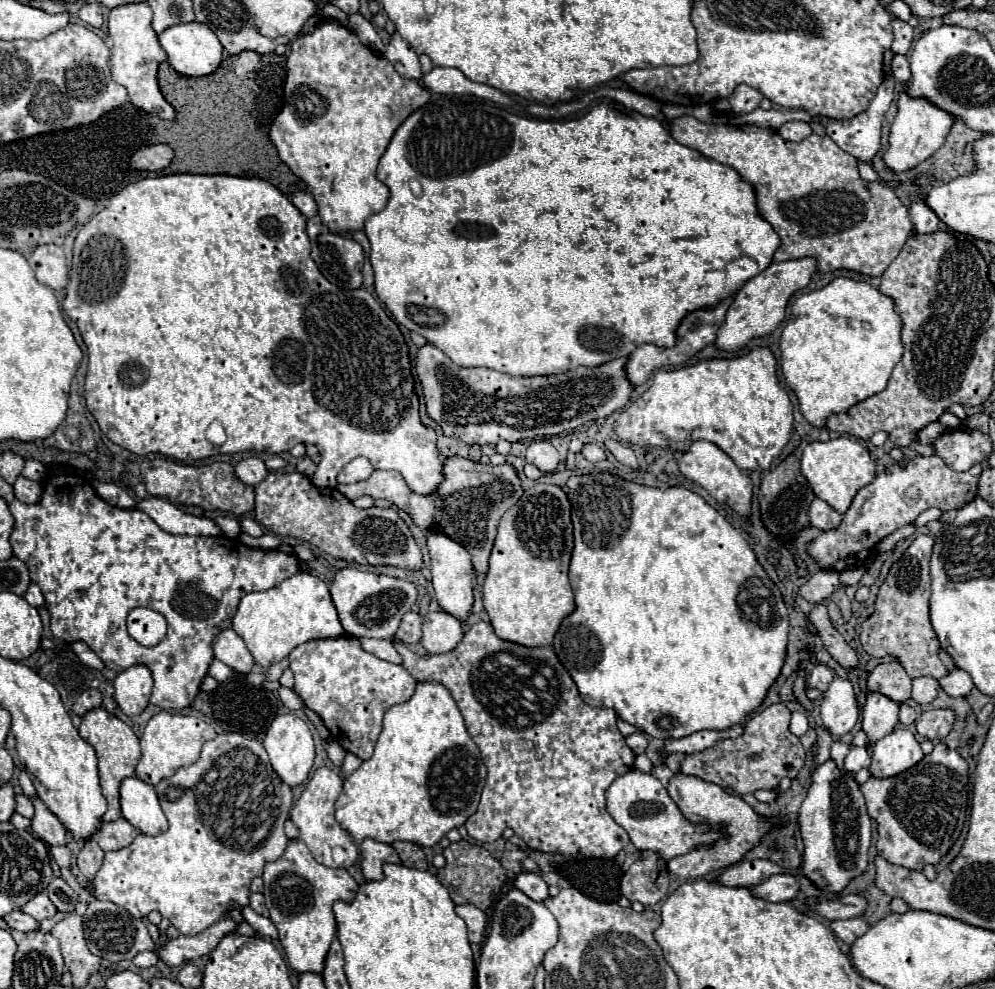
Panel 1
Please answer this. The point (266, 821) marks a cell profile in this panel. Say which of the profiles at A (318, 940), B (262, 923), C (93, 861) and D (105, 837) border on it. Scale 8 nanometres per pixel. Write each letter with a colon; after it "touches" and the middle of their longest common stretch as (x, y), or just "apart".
A: touches (275, 860)
B: touches (241, 911)
C: touches (99, 868)
D: touches (125, 846)

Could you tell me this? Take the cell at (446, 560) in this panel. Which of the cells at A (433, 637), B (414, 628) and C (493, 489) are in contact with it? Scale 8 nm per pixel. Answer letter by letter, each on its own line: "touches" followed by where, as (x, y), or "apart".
A: touches (453, 616)
B: apart
C: touches (458, 544)

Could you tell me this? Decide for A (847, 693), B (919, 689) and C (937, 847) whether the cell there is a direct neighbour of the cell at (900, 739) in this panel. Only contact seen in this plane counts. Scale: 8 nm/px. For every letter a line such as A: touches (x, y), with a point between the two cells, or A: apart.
A: apart
B: apart
C: touches (898, 774)

